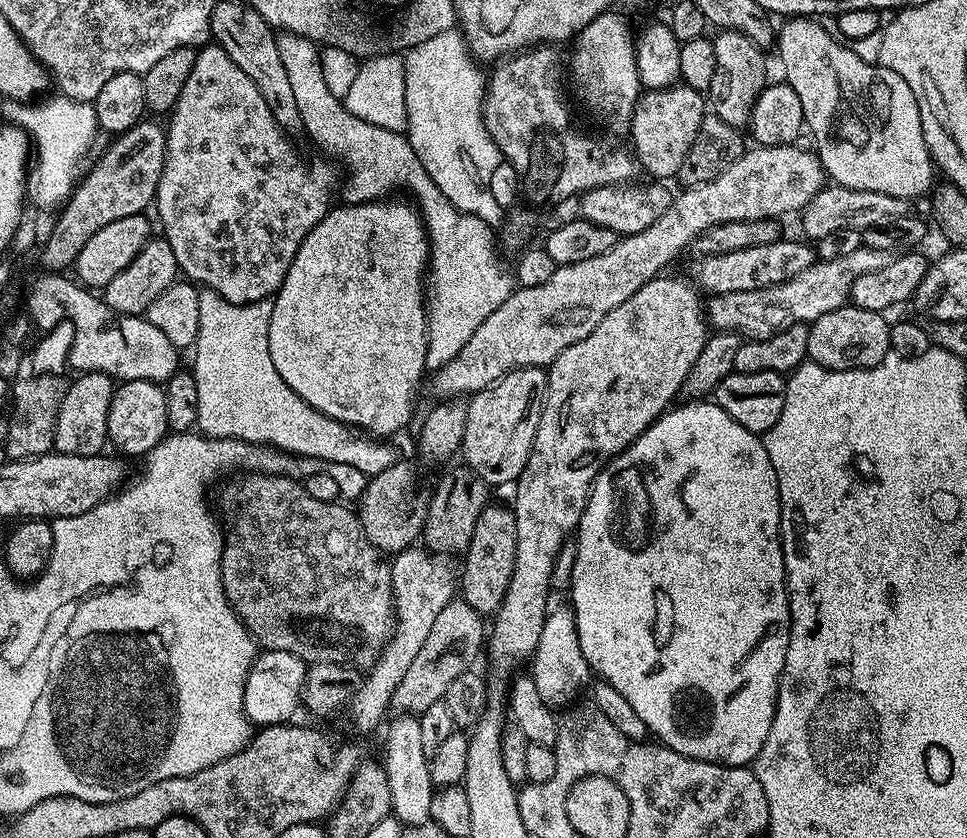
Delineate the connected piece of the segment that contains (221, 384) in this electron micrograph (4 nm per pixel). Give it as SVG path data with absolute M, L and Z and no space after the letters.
M201 291L198 302L198 338L191 353L190 371L194 382L198 382L198 418L196 428L214 440L245 440L247 444L258 444L288 453L290 456L305 456L326 462L342 462L362 470L364 476L377 476L398 462L391 443L377 442L357 434L347 424L339 424L329 416L314 410L274 370L270 359L270 314L271 299L259 300L253 304L231 304L217 292Z

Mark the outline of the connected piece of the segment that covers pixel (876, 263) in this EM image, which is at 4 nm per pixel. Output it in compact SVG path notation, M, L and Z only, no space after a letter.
M860 247L846 258L820 260L813 263L802 274L782 282L778 286L769 286L762 290L738 290L738 294L712 296L706 304L706 320L716 332L734 332L745 341L765 340L778 334L783 328L795 324L811 325L822 314L838 310L849 303L852 287L862 274L870 270L882 270L890 259L889 253Z

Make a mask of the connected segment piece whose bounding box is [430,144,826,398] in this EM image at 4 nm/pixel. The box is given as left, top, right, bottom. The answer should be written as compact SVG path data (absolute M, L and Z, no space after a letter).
M779 144L769 148L749 147L740 155L738 162L726 166L726 170L718 174L718 178L677 191L672 197L670 210L666 210L666 214L662 214L658 222L646 226L646 230L619 237L614 247L606 250L606 254L598 254L598 258L559 265L554 274L550 274L549 280L542 282L542 286L517 287L513 290L510 298L506 298L506 302L502 302L502 306L498 306L498 310L494 310L494 314L490 314L490 318L486 318L486 322L482 322L482 326L474 330L470 342L466 342L466 346L462 346L462 350L458 350L458 354L454 354L454 358L450 358L446 366L442 366L442 370L431 373L433 394L436 398L468 398L481 392L483 388L490 387L515 368L544 368L552 365L558 354L562 354L562 350L574 346L574 342L582 342L582 338L586 338L586 334L590 334L594 326L598 326L598 322L602 322L602 318L610 314L610 310L622 306L622 302L626 302L626 298L646 286L646 282L657 279L663 273L660 271L671 260L678 259L684 248L686 252L710 226L722 222L784 218L787 212L799 213L819 194L825 184L826 173L815 151L803 152L796 144Z

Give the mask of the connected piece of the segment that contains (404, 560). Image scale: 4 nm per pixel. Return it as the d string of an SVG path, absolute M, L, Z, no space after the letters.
M413 546L397 553L390 562L393 608L396 619L391 639L383 648L374 667L367 671L348 705L355 728L370 732L377 728L391 707L393 692L422 648L434 621L444 606L455 597L458 582L451 561L427 549Z

